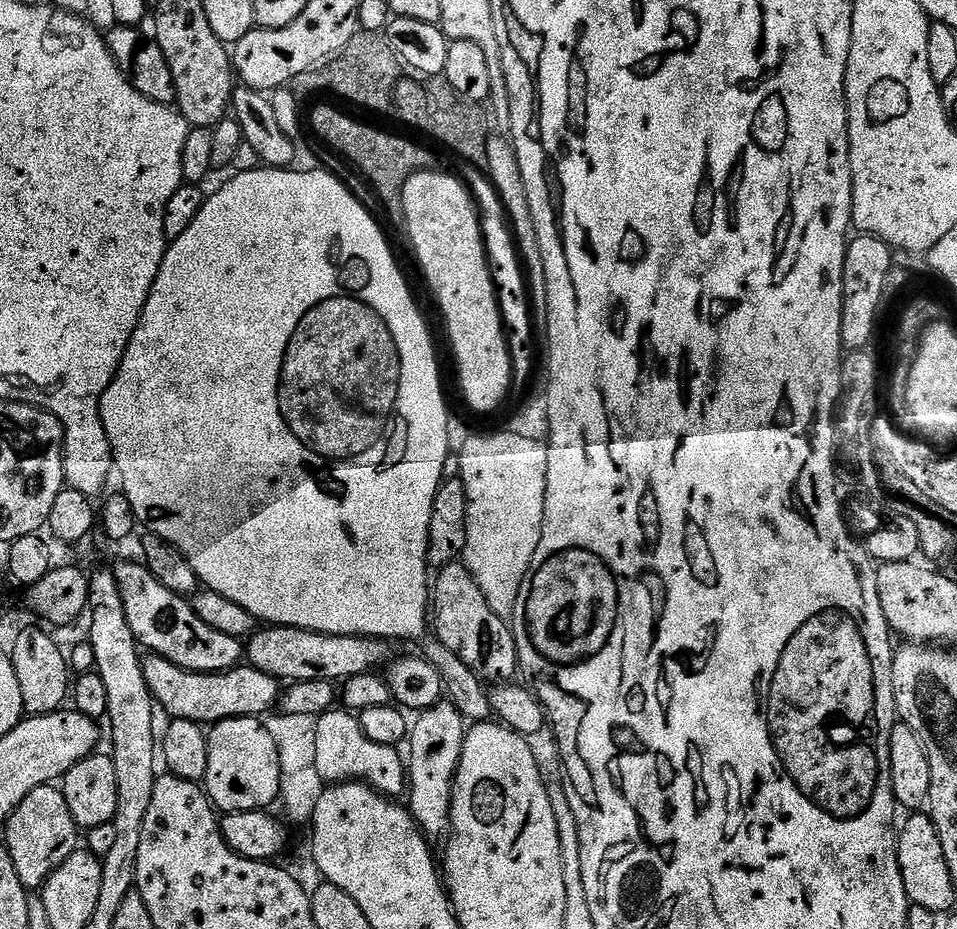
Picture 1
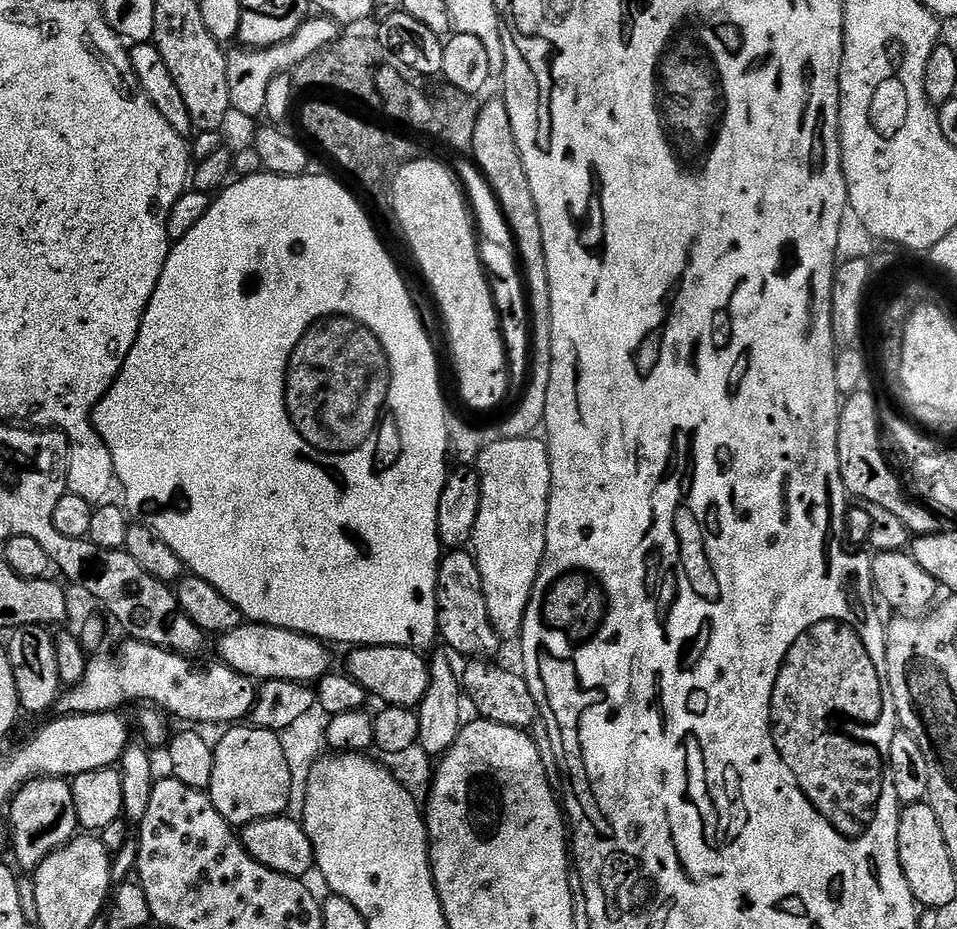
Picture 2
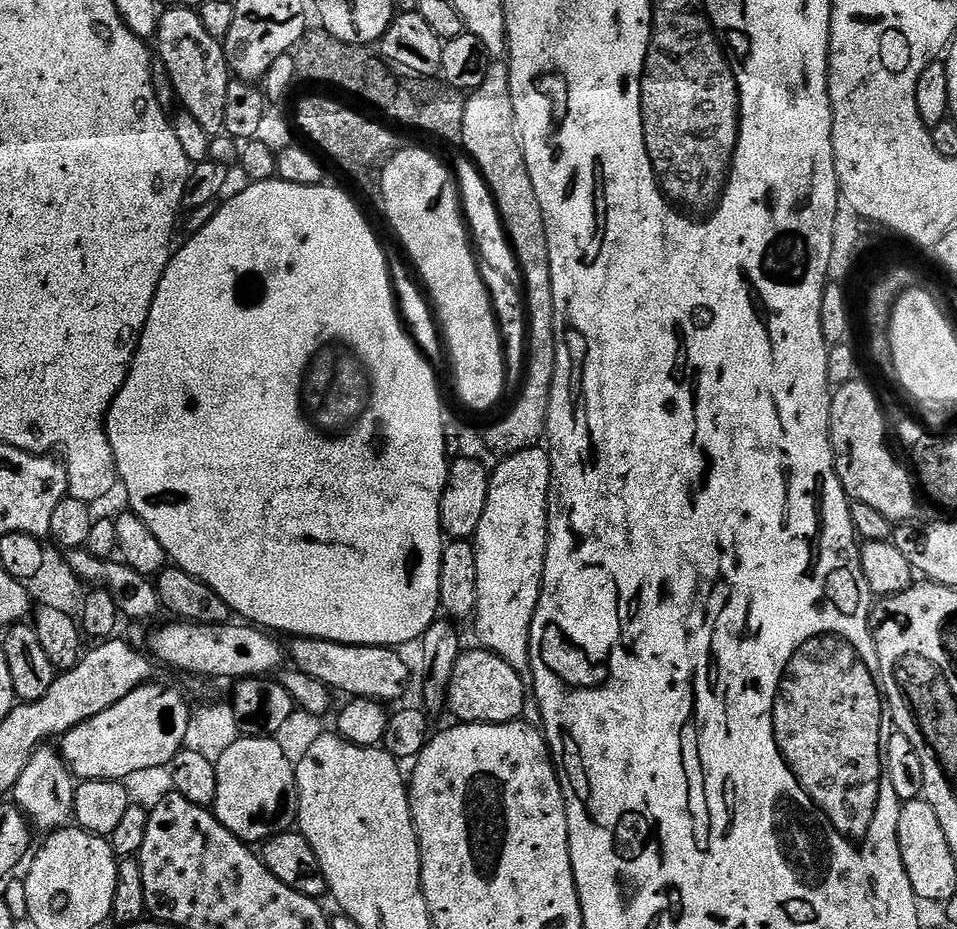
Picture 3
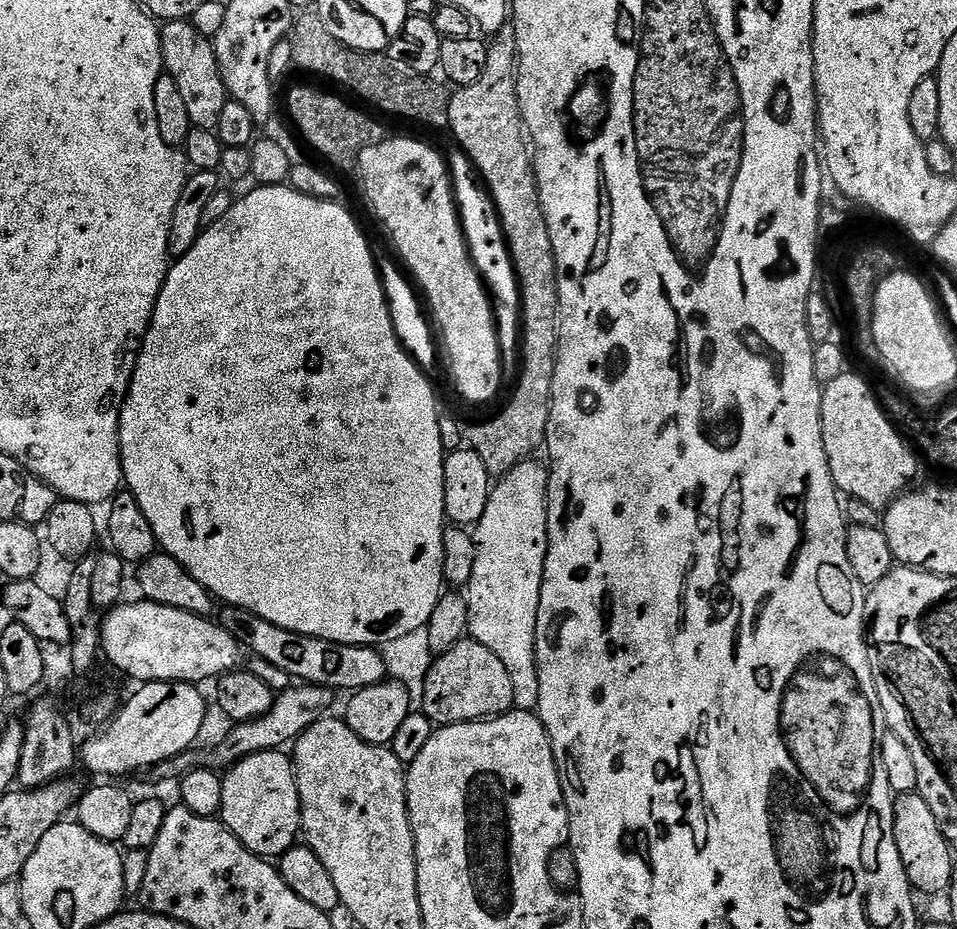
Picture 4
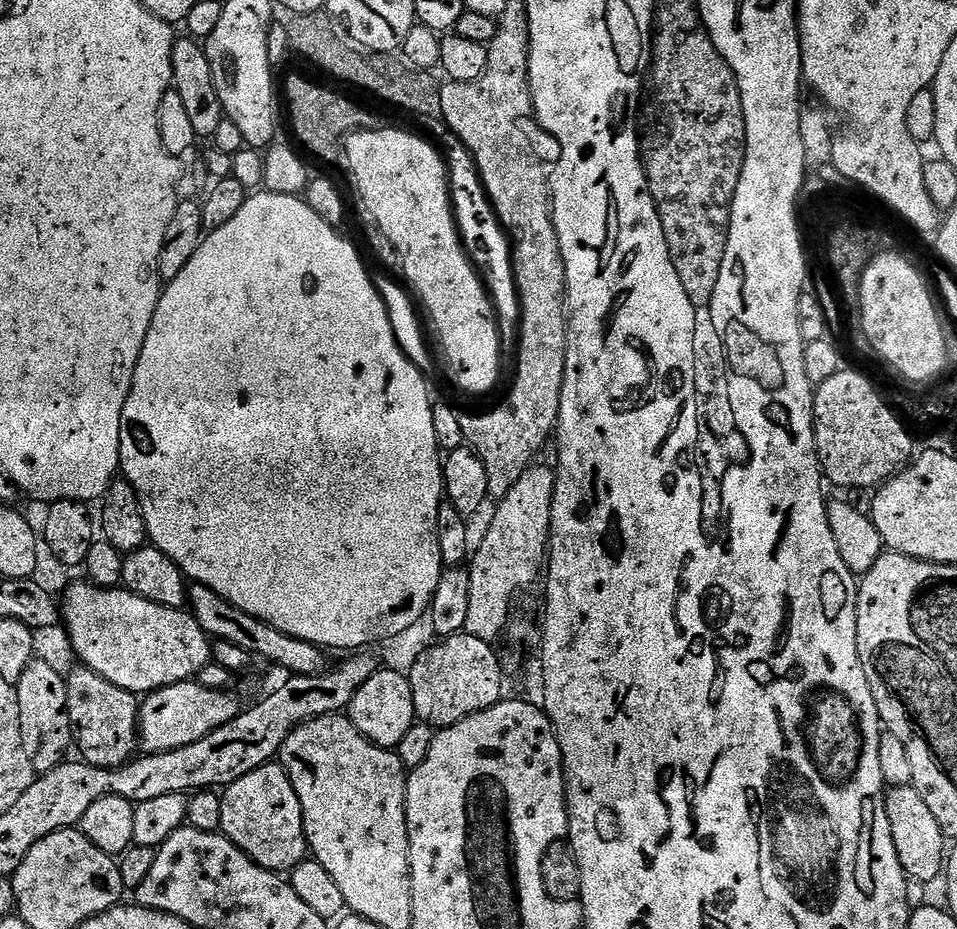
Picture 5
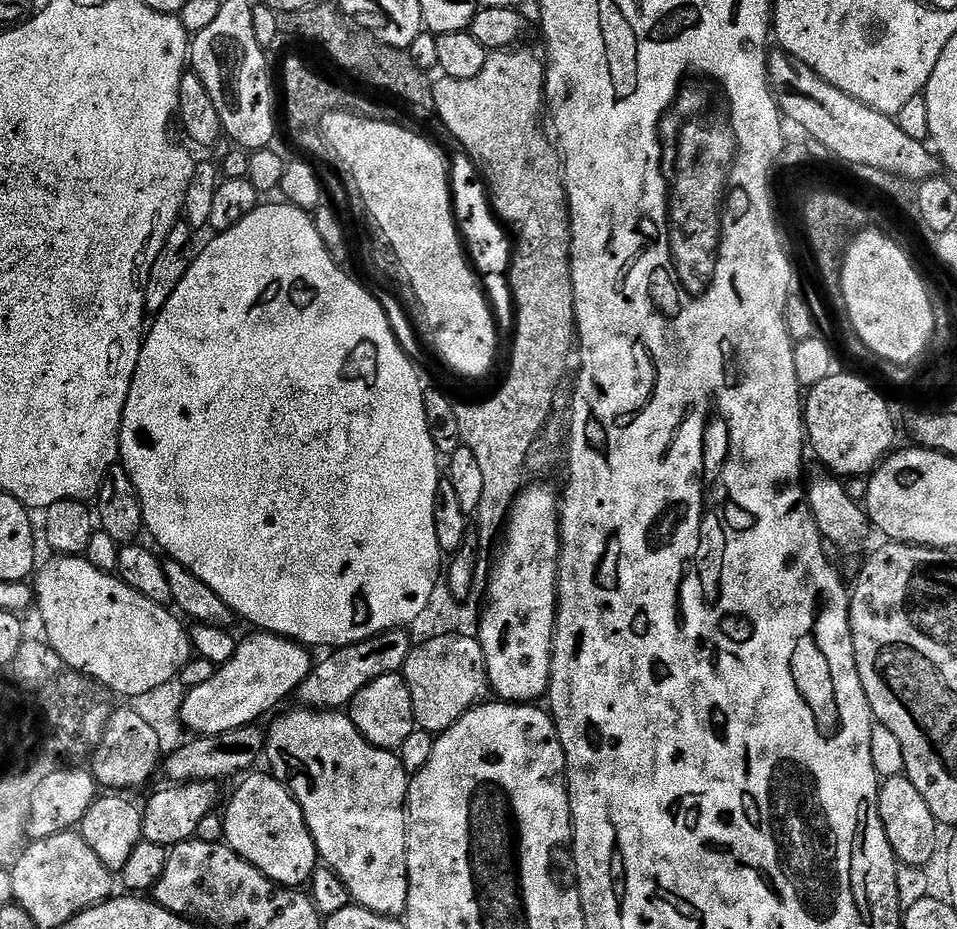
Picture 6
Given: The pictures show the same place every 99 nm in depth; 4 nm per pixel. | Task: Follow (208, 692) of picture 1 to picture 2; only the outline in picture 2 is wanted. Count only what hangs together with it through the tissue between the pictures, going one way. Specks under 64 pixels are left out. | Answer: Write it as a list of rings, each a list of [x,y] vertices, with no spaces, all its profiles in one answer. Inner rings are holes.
[[[128,638],[123,642],[125,644],[117,650],[116,656],[97,654],[89,659],[82,682],[71,685],[58,701],[59,711],[63,715],[85,716],[99,712],[115,712],[123,709],[123,704],[128,704],[131,700],[145,700],[148,703],[145,705],[151,706],[169,717],[177,716],[178,719],[185,720],[188,723],[185,725],[188,726],[200,726],[196,724],[236,726],[251,717],[258,687],[257,681],[253,680],[251,676],[244,676],[238,670],[234,670],[222,662],[200,664],[204,662],[197,662],[195,659],[180,655],[179,652],[171,652],[169,648],[159,648],[141,640]]]

